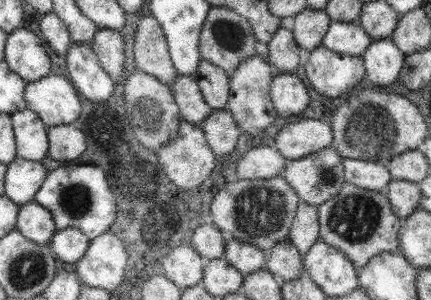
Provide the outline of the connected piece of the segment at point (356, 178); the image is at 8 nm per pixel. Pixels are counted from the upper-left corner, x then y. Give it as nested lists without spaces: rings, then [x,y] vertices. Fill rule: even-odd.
[[[342,158],[344,181],[369,191],[384,192],[391,179],[383,164],[360,159]]]

